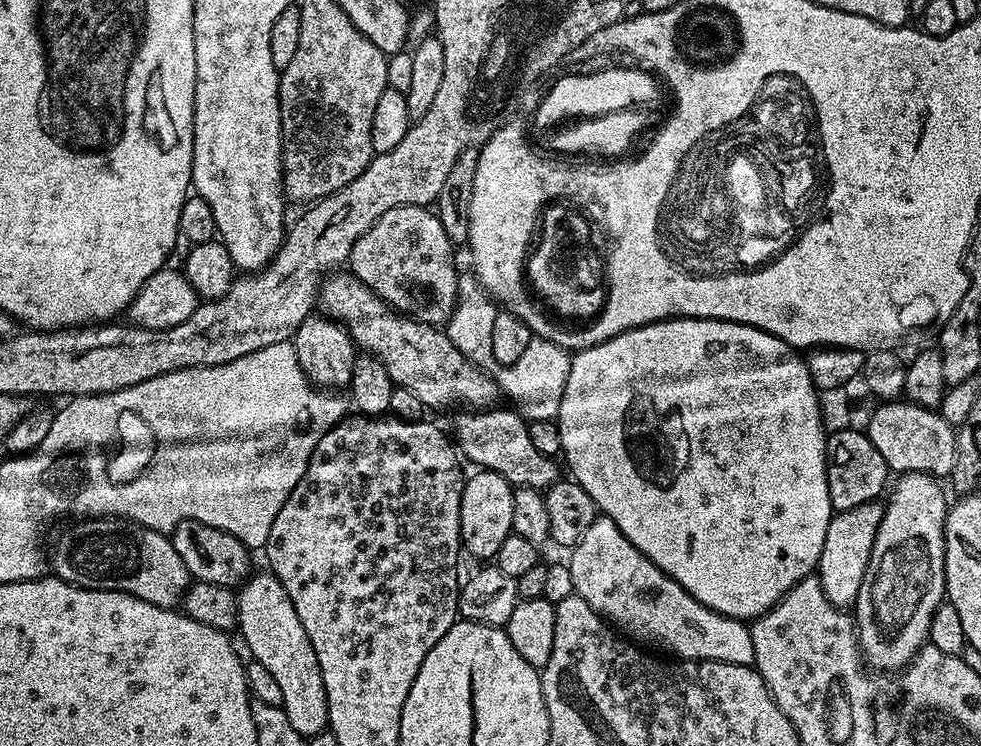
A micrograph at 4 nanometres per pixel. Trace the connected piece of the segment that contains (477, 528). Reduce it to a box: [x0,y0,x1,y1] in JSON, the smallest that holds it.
[460,470,514,562]

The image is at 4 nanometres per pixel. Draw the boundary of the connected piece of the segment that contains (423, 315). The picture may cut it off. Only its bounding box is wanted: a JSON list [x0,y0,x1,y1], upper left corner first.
[350,204,458,326]

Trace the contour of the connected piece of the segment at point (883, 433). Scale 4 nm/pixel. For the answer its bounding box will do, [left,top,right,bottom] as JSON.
[866,399,956,478]

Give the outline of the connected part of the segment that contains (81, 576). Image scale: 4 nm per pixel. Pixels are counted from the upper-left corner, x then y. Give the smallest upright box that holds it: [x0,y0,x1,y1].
[50,518,190,609]

